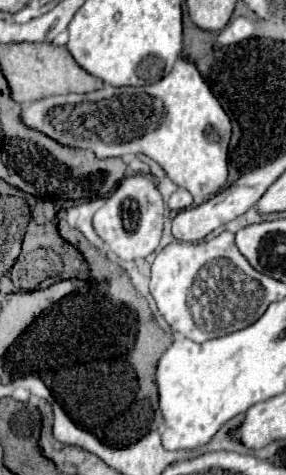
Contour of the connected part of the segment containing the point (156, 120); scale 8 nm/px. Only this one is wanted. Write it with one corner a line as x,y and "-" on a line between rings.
179,59
171,69
171,73
153,85
145,87
105,85
103,89
85,95
69,93
69,95
45,97
33,103
31,107
25,107
21,117
27,127
37,129
63,145
91,149
101,159
123,157
127,153
149,155
165,169
165,173
175,185
191,193
193,197
191,207
201,205
227,185
227,147
231,139
231,121
221,103
217,101
217,97
211,93
209,85
203,81
197,67
185,59

